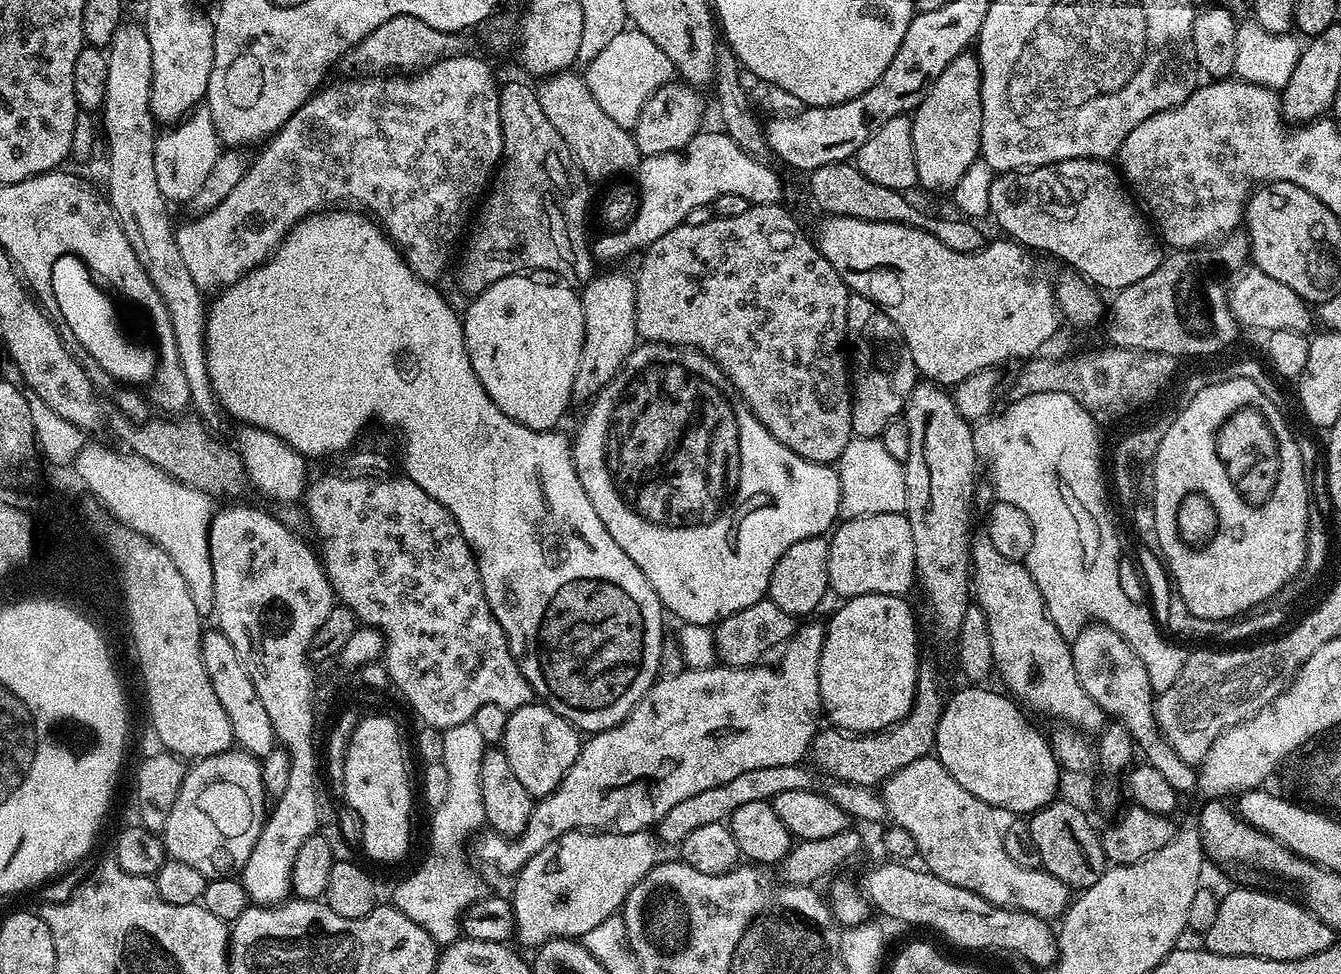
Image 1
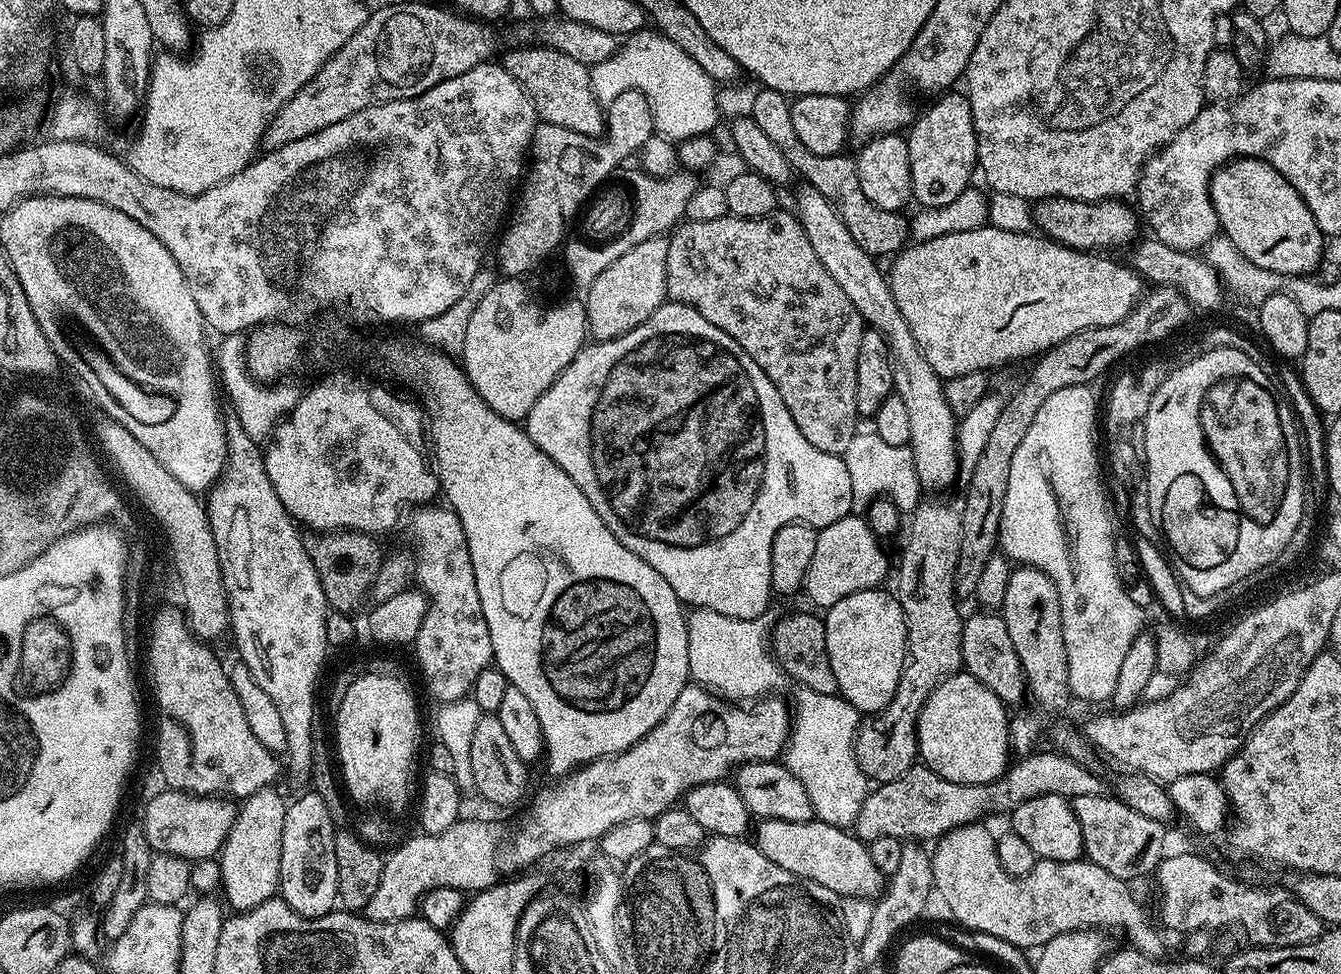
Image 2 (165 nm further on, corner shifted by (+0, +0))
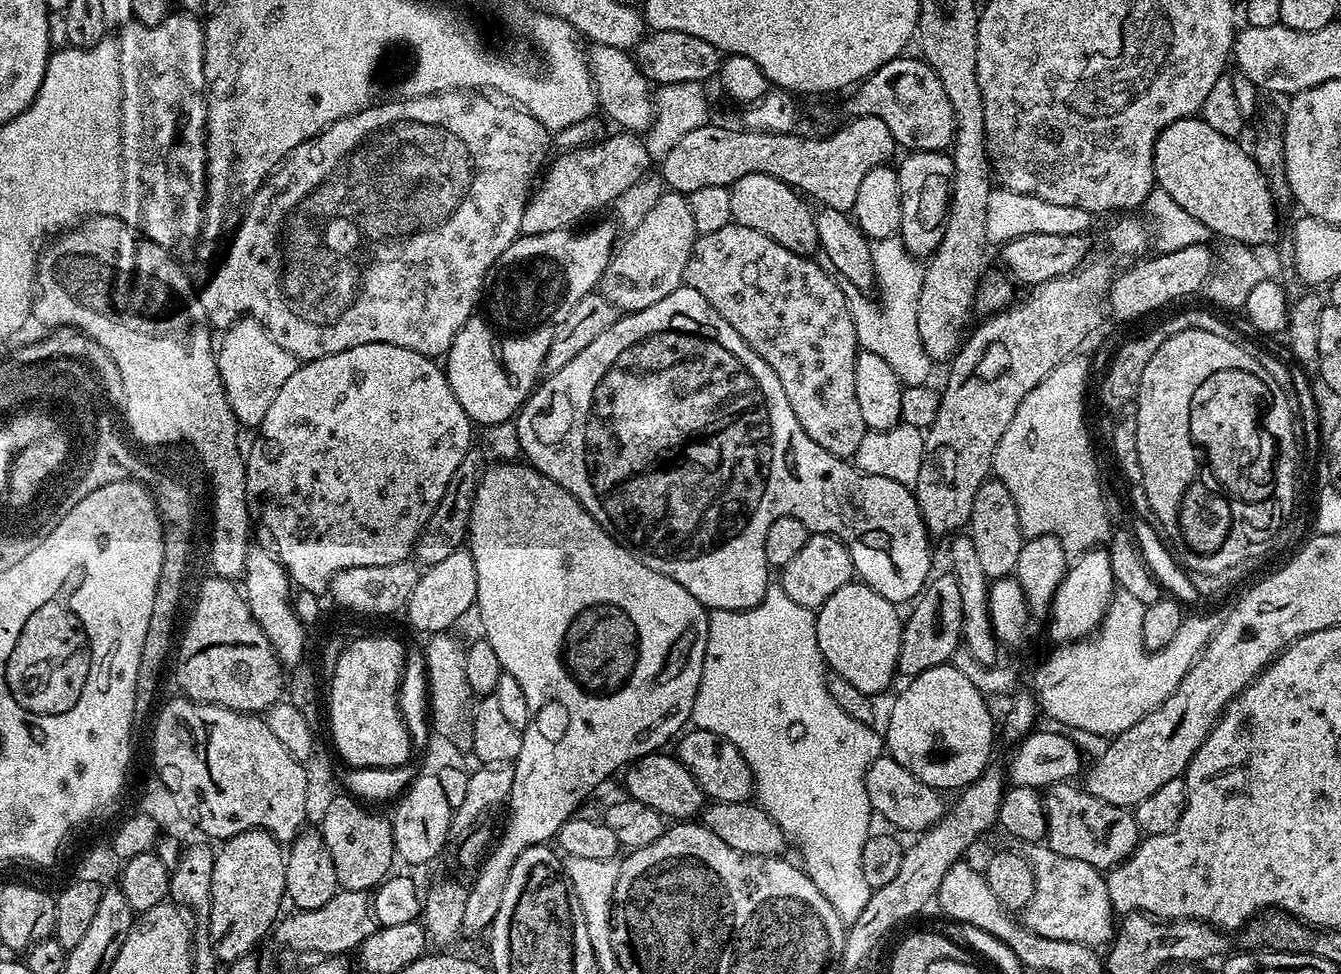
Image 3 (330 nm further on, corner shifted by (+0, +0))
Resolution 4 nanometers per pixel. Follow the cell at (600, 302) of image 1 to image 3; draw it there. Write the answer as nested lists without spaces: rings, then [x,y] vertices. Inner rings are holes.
[[[665,191],[660,200],[654,202],[650,214],[642,218],[642,223],[619,241],[600,279],[600,295],[624,314],[641,312],[662,302],[666,294],[674,294],[674,290],[684,284],[686,262],[690,262],[690,250],[694,250],[697,235],[687,195]]]

